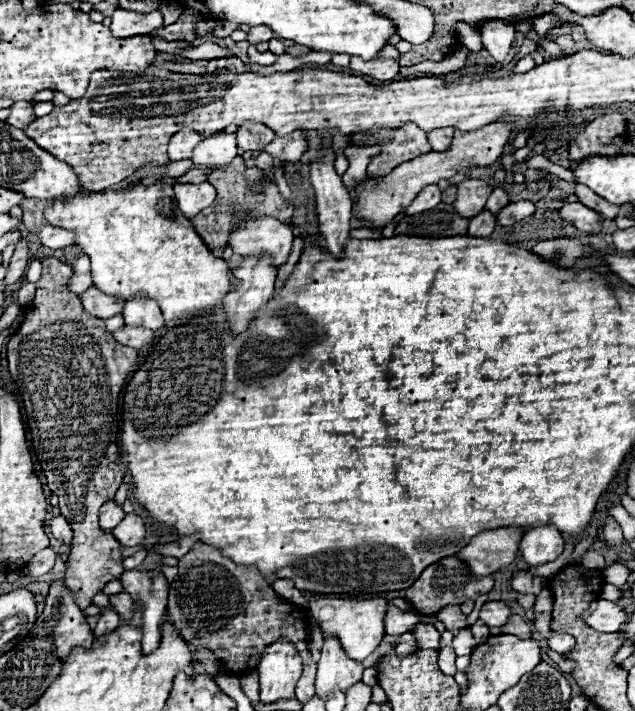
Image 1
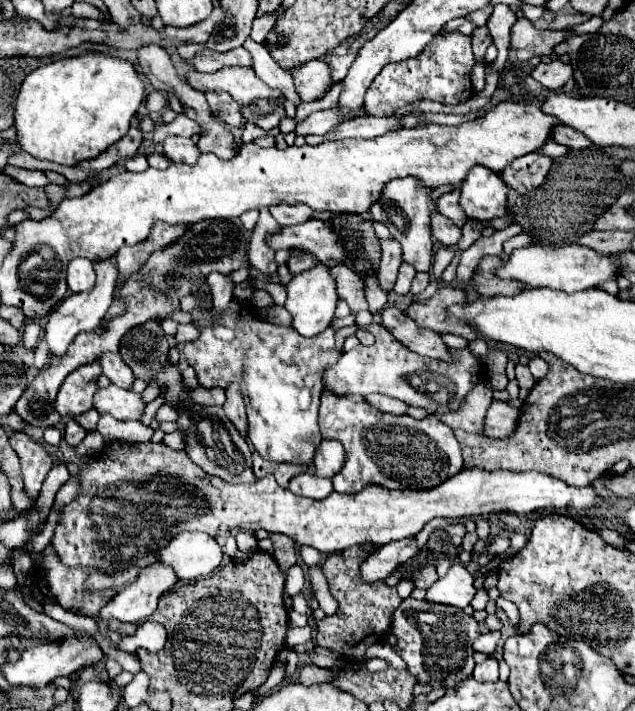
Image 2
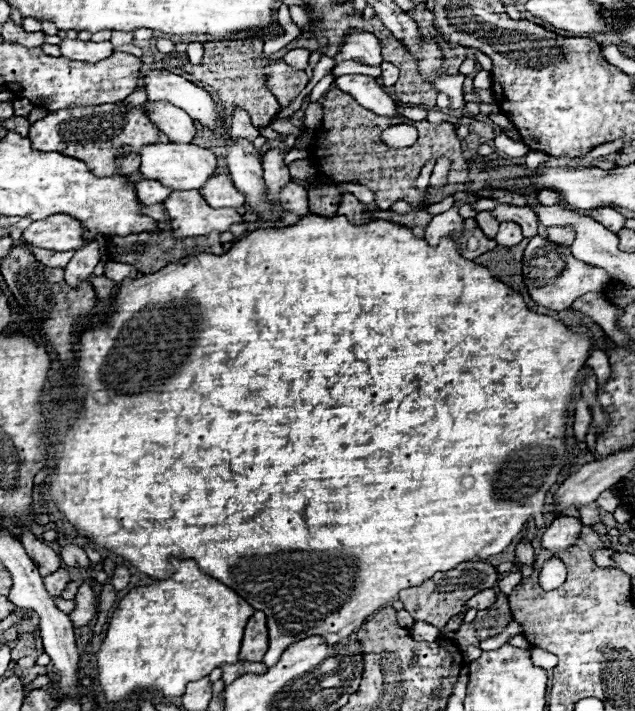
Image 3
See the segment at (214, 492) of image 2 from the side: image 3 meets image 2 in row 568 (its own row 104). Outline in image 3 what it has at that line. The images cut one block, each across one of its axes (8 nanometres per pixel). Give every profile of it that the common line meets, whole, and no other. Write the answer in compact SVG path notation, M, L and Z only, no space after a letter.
M118 102L52 112L30 126L28 138L34 150L60 152L86 162L94 176L130 176L138 172L138 148L154 144L158 140L158 128L138 108Z

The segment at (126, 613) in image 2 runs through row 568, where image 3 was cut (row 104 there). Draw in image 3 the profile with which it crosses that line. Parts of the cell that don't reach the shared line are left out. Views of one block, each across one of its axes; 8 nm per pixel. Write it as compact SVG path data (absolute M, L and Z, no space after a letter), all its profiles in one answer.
M144 102L142 110L148 112L148 118L158 126L158 130L162 130L170 142L176 144L190 144L194 138L194 120L186 114L180 112L180 108L176 108L174 104L152 104L152 102Z

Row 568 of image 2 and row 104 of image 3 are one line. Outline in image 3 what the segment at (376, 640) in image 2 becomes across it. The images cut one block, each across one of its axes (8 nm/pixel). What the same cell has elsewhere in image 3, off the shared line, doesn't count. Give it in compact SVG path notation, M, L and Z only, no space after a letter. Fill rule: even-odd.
M336 86L324 94L324 120L316 130L314 146L310 148L310 160L318 166L320 176L330 178L330 182L346 184L358 182L368 186L376 194L376 206L380 210L388 210L394 202L404 200L410 206L430 206L442 202L446 196L456 192L464 192L464 184L468 180L468 162L462 154L460 140L456 138L456 128L450 122L430 124L428 120L412 122L404 116L378 116L372 110L362 108L352 96L340 92ZM394 124L410 124L418 130L418 140L410 148L390 148L380 140L380 134ZM448 158L450 170L448 180L442 188L436 190L418 190L416 178L420 176L422 166L428 160Z

